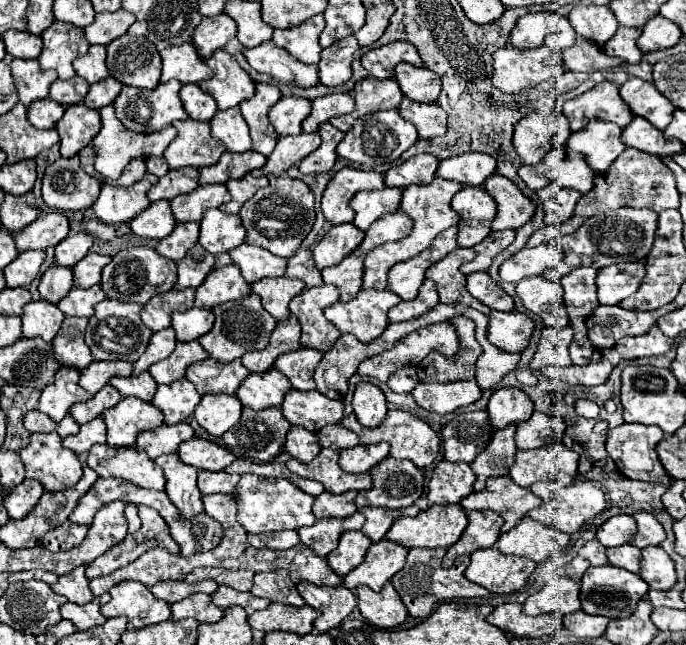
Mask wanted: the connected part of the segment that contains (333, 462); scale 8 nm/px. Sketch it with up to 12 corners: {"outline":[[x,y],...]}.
{"outline":[[322,449],[310,463],[290,459],[300,477],[320,481],[328,493],[372,487],[368,473],[352,475],[338,465],[338,451]]}

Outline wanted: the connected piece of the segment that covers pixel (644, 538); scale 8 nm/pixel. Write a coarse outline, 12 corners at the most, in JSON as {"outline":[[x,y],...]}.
{"outline":[[634,513],[638,531],[632,543],[640,549],[660,545],[664,527],[650,513]]}

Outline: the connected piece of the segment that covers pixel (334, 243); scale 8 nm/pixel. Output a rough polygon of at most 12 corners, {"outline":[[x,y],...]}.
{"outline":[[352,223],[332,225],[314,247],[316,267],[340,263],[362,243]]}

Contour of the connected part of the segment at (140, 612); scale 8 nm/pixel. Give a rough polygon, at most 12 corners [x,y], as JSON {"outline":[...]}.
{"outline":[[138,581],[110,589],[104,617],[128,617],[128,625],[170,619],[170,605]]}

